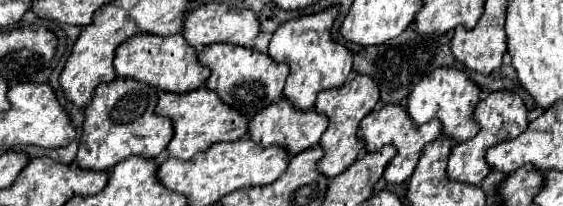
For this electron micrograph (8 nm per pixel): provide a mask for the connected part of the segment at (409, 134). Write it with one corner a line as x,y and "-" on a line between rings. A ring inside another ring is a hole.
379,107
361,121
357,135
363,141
367,153
379,151
383,145
393,145
397,149
397,155
389,161
389,165
383,171
383,179
387,181
387,185
401,185
413,175
413,169
417,165
423,147
439,137
439,123
425,123
423,127
415,127
413,123
407,123
403,107

